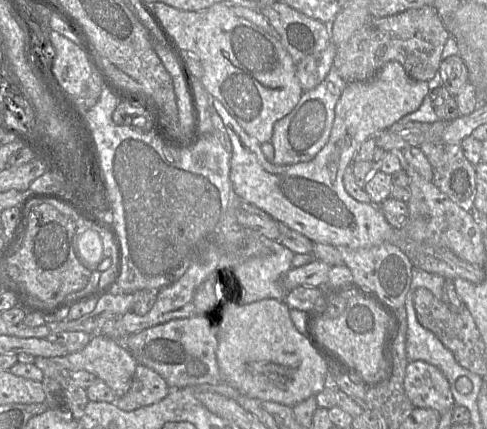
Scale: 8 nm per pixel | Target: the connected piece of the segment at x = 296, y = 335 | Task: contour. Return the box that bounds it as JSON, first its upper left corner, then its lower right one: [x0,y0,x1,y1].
[216,298,328,407]

